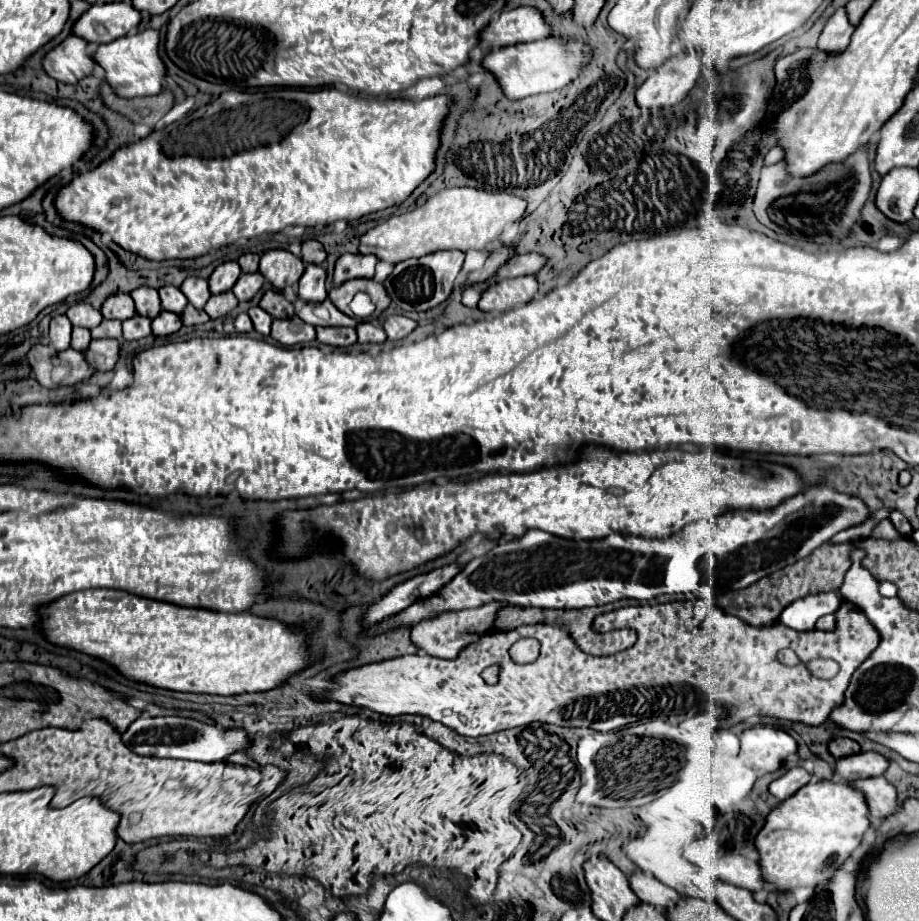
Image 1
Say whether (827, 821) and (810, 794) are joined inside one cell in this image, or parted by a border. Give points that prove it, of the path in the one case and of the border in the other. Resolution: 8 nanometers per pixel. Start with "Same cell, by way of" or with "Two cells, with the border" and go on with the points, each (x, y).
Same cell, by way of (818, 807)

